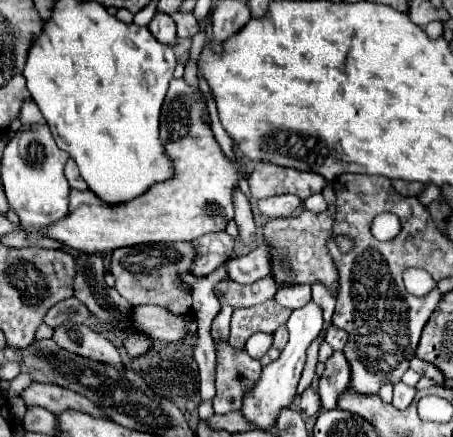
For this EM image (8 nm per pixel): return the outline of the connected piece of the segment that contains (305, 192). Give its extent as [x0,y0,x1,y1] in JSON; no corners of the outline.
[249,162,323,200]

